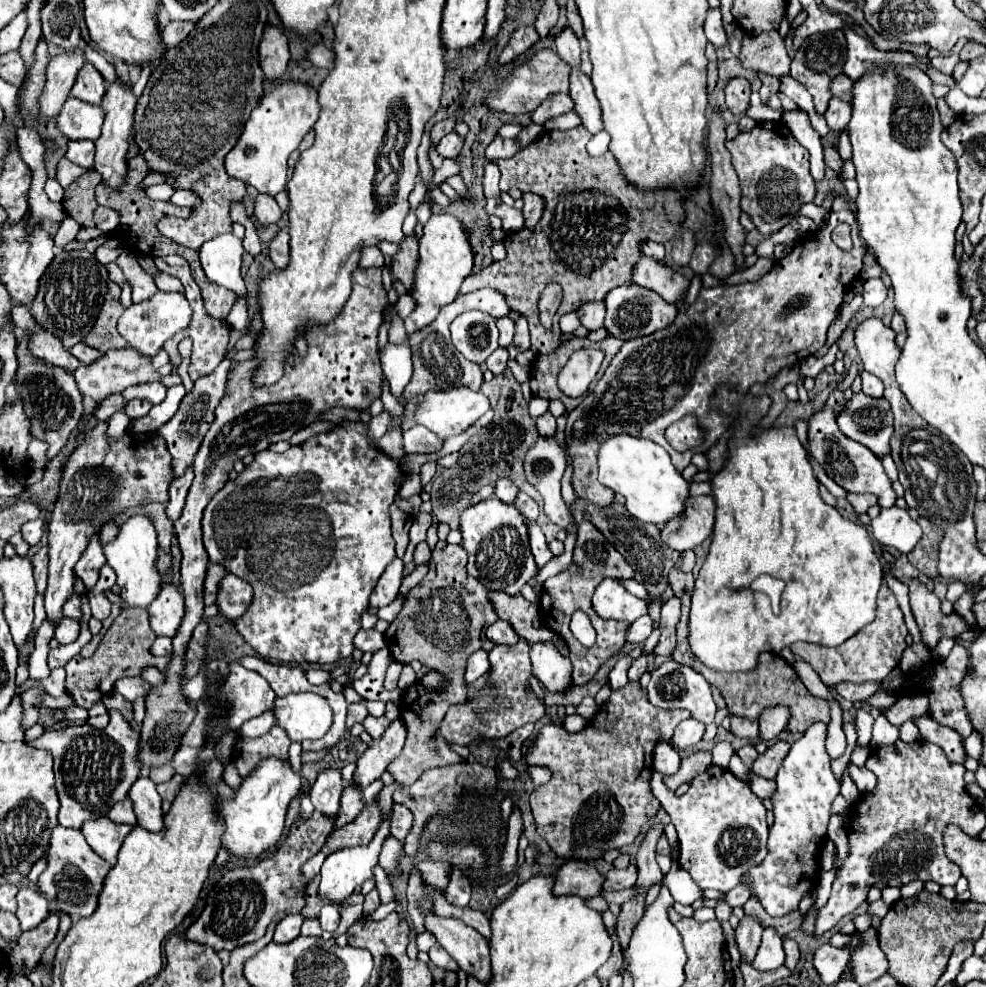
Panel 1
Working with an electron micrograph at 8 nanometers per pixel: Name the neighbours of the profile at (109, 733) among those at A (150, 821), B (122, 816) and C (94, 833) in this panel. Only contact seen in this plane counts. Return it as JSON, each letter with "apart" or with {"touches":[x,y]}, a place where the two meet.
{"A":{"touches":[131,785]},"B":{"touches":[115,803]},"C":{"touches":[90,819]}}

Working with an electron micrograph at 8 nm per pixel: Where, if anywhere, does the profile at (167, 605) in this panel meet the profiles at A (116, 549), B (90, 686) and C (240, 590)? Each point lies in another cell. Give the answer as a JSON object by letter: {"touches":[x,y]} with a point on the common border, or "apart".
{"A":{"touches":[156,597]},"B":{"touches":[149,623]},"C":"apart"}

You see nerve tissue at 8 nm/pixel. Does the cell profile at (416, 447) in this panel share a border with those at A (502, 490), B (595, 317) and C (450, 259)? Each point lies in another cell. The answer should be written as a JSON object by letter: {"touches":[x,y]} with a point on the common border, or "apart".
{"A":"apart","B":"apart","C":"apart"}

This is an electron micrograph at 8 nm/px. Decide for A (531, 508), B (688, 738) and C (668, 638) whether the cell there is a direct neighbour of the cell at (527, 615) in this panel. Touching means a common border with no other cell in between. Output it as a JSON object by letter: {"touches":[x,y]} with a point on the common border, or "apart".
{"A":"apart","B":"apart","C":"apart"}

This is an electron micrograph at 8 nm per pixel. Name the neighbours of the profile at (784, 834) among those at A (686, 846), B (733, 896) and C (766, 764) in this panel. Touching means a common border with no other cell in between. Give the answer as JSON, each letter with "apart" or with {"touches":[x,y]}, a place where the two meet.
{"A":{"touches":[763,860]},"B":{"touches":[748,886]},"C":{"touches":[781,762]}}

